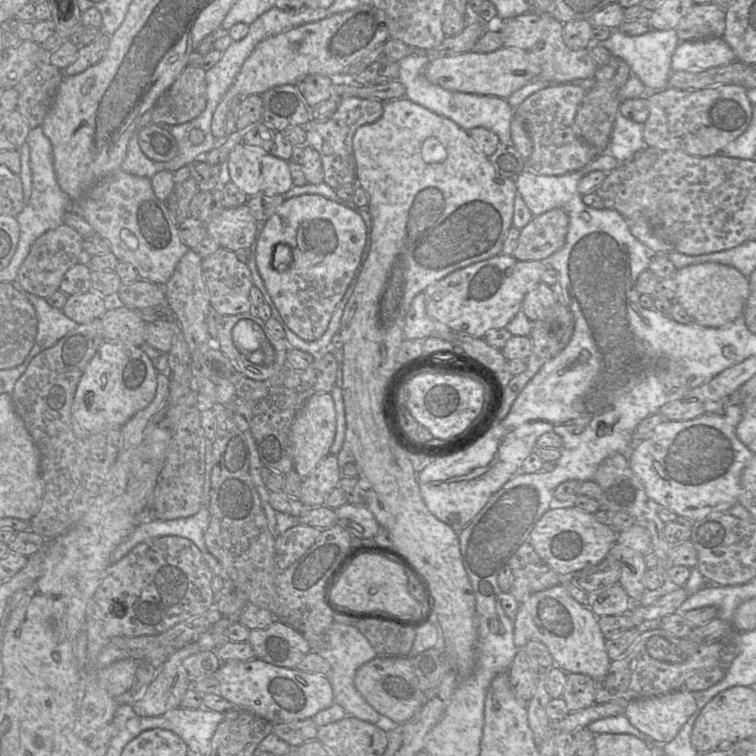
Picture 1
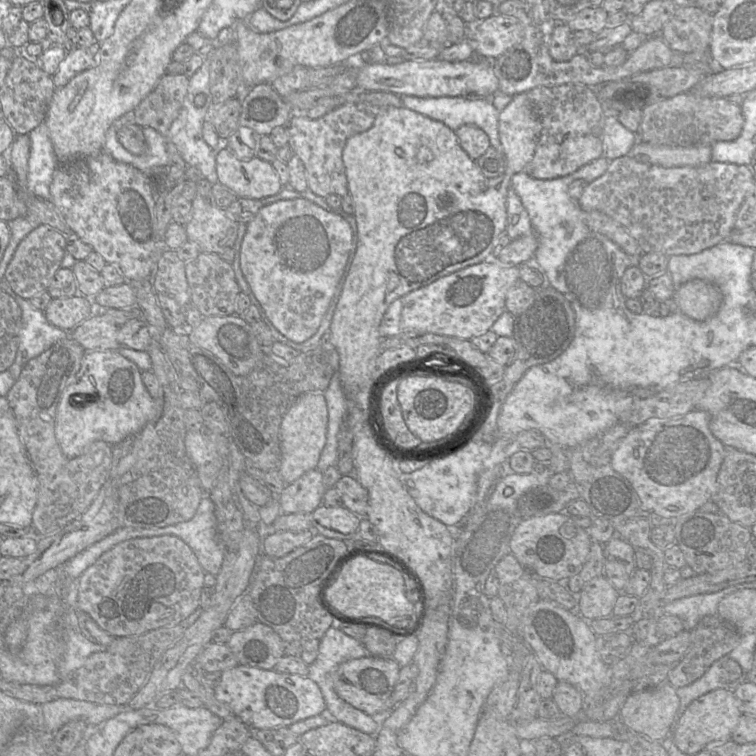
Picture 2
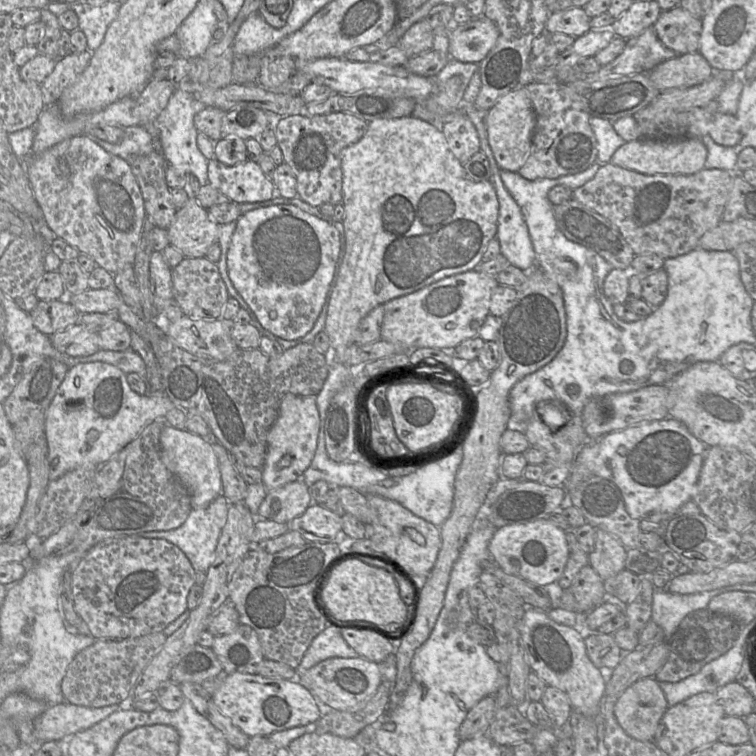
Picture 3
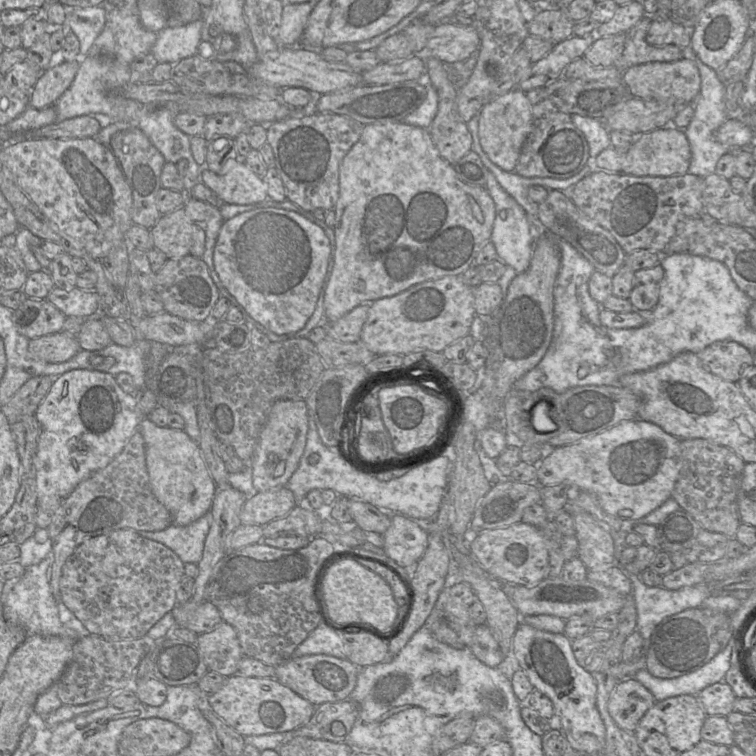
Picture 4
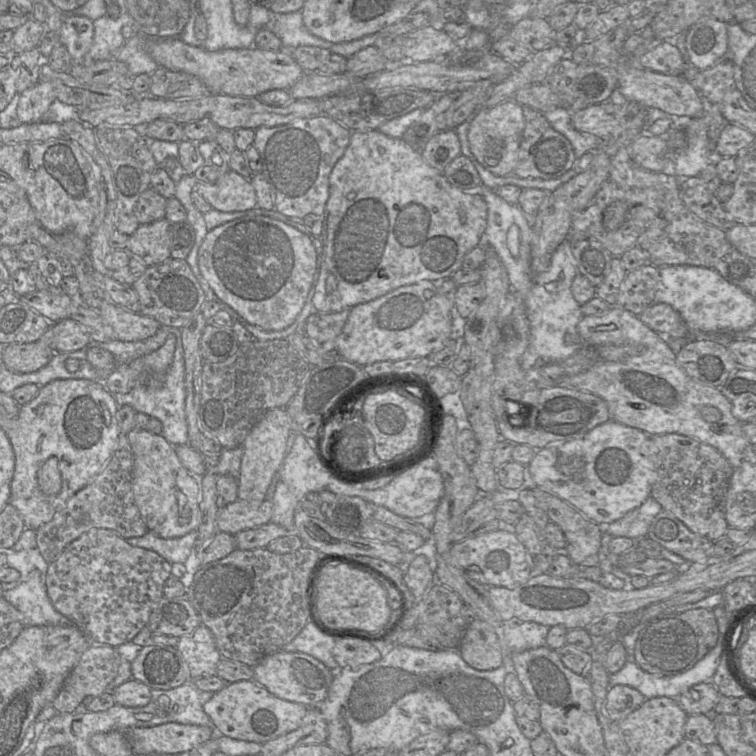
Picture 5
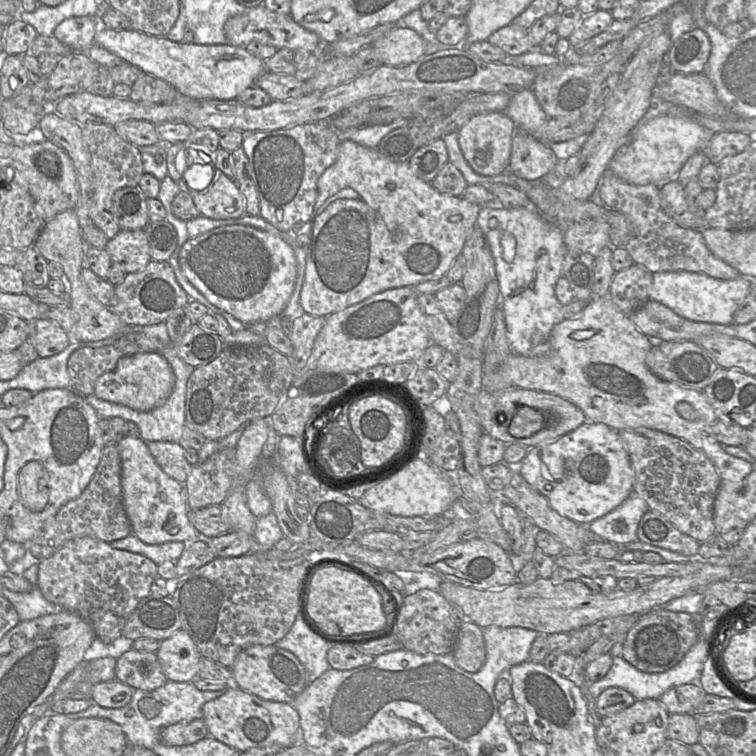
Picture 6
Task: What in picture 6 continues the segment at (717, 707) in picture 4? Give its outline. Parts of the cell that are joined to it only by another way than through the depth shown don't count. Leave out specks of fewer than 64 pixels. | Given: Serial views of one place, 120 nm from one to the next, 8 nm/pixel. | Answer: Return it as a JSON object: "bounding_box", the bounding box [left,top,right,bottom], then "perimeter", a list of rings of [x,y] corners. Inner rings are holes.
{"bounding_box":[659,683,705,714],"perimeter":[[[687,683],[668,689],[659,700],[670,714],[693,713],[705,694],[701,685]]]}

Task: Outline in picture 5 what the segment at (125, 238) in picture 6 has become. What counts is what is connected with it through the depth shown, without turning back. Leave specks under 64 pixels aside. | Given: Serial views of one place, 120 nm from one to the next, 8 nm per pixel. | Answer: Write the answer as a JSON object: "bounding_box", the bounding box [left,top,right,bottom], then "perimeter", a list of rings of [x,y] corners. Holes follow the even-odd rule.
{"bounding_box":[126,218,170,267],"perimeter":[[[164,218],[140,225],[129,235],[126,251],[139,256],[147,267],[166,261],[170,258],[170,225]]]}

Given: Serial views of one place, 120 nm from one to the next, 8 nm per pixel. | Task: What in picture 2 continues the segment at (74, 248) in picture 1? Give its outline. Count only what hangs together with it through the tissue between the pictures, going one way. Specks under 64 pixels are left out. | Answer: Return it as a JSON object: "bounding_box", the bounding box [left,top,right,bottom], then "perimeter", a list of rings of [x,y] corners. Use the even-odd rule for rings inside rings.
{"bounding_box":[3,225,66,299],"perimeter":[[[39,225],[28,233],[17,246],[3,280],[8,282],[17,295],[31,299],[47,291],[55,272],[61,268],[61,262],[66,253],[65,235],[52,226]]]}

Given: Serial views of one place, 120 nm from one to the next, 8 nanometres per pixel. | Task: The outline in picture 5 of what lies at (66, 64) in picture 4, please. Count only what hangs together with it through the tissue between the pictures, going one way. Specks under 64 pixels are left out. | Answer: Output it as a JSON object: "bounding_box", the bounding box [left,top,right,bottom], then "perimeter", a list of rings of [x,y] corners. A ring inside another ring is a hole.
{"bounding_box":[16,80,57,124],"perimeter":[[[40,80],[34,86],[20,94],[16,116],[21,124],[32,124],[41,121],[51,103],[57,99],[53,85]]]}

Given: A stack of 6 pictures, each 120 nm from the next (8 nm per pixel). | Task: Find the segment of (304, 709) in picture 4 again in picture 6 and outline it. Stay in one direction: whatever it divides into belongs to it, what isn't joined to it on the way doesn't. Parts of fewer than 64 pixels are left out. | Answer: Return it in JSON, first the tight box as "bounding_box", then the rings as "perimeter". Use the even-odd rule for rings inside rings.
{"bounding_box":[202,685,301,753],"perimeter":[[[229,685],[220,697],[206,702],[202,710],[209,735],[241,753],[251,748],[280,745],[286,749],[301,744],[299,714],[289,703],[265,700]]]}

